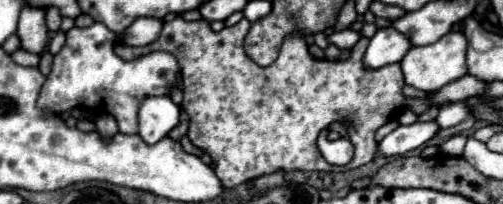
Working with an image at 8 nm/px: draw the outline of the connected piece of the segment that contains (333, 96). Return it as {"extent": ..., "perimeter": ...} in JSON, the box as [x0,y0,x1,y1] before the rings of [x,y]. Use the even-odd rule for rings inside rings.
{"extent":[115,16,428,188],"perimeter":[[[176,16],[172,22],[166,22],[162,28],[162,34],[158,40],[144,47],[131,47],[124,44],[115,44],[115,53],[124,60],[138,58],[140,54],[152,52],[152,50],[168,50],[174,54],[182,66],[182,72],[186,74],[186,102],[182,102],[182,110],[190,118],[188,138],[194,146],[206,150],[214,160],[214,172],[220,178],[220,182],[226,188],[240,186],[244,182],[250,182],[254,178],[260,178],[264,174],[274,174],[278,170],[292,172],[292,170],[352,170],[358,166],[368,164],[376,156],[376,140],[374,132],[386,124],[396,112],[410,108],[416,114],[422,114],[428,104],[418,98],[404,98],[402,86],[404,76],[400,70],[400,64],[382,66],[378,70],[366,70],[362,66],[362,56],[368,44],[368,38],[360,38],[356,44],[356,50],[352,50],[352,56],[344,62],[330,62],[330,60],[314,60],[308,54],[306,34],[290,34],[284,38],[280,54],[274,64],[262,68],[256,62],[252,62],[244,52],[244,26],[250,26],[248,20],[240,20],[236,26],[224,28],[220,32],[212,32],[210,24],[206,20],[200,22],[188,22],[182,16]],[[350,118],[350,130],[352,146],[354,146],[354,158],[350,164],[338,168],[328,164],[322,154],[318,152],[316,138],[318,132],[324,130],[330,122],[342,122]]]}

